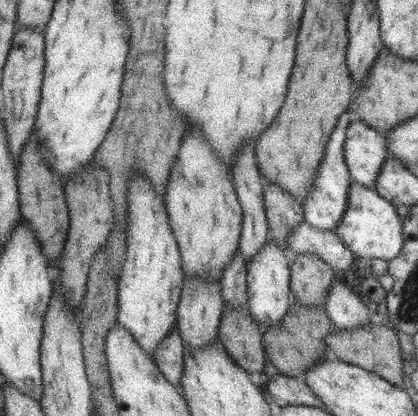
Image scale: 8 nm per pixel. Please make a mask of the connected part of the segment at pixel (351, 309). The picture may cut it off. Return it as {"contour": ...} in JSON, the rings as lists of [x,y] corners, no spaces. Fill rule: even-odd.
{"contour":[[[341,278],[334,280],[323,309],[334,326],[341,329],[357,329],[369,324],[369,311],[359,297]]]}

